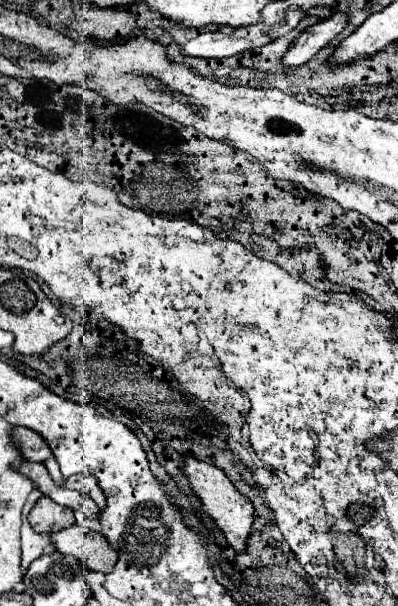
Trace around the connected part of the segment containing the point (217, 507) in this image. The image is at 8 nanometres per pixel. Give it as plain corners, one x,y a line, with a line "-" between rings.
186,458
182,472
188,478
190,488
194,490
194,494
200,498
202,512
216,522
216,526
226,536
228,546
232,546
236,552
244,552
246,550
246,538
248,538
248,534
252,530
252,522
254,522
254,506
252,506
252,502
232,486
228,476
220,468
216,468
212,464
198,462
194,458

